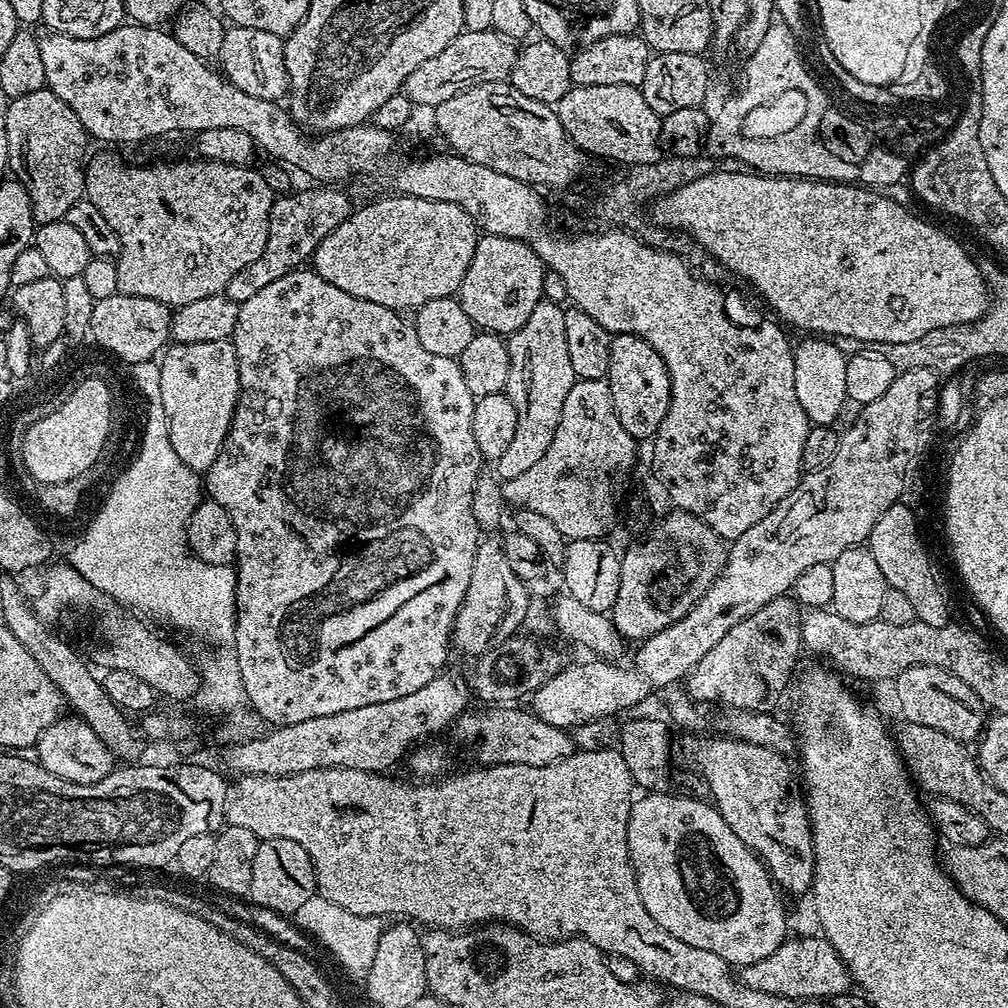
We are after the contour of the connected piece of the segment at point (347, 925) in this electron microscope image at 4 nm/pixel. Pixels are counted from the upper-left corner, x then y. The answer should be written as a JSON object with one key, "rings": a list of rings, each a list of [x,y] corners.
{"rings":[[[315,895],[310,902],[298,906],[294,914],[296,924],[304,932],[309,932],[342,967],[354,975],[363,977],[374,962],[374,953],[378,950],[378,938],[382,931],[382,920],[378,916],[359,916],[334,906],[325,896]]]}

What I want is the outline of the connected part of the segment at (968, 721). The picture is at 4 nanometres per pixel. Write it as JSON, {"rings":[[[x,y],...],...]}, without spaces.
{"rings":[[[910,666],[896,676],[894,687],[896,704],[907,723],[930,726],[933,730],[942,730],[942,734],[950,734],[950,738],[965,742],[976,742],[983,736],[985,706],[978,694],[974,694],[962,678],[950,674],[950,670],[942,666]]]}

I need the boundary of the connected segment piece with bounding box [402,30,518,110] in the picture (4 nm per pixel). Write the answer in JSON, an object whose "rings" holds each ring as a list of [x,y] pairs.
{"rings":[[[465,30],[458,34],[458,38],[454,38],[454,42],[450,42],[450,46],[446,46],[446,50],[442,50],[442,54],[426,58],[426,62],[422,62],[422,66],[418,66],[418,70],[414,70],[414,74],[406,78],[402,89],[403,95],[411,98],[413,105],[425,104],[428,110],[435,110],[442,102],[446,102],[446,98],[454,98],[454,94],[462,94],[468,88],[479,84],[499,84],[507,81],[511,77],[517,51],[517,45],[501,32]]]}

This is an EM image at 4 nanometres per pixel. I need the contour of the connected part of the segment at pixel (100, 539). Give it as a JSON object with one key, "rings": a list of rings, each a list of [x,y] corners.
{"rings":[[[147,360],[146,368],[136,368],[136,380],[152,398],[142,424],[138,454],[111,486],[83,538],[73,546],[68,563],[103,595],[123,607],[149,611],[182,632],[200,636],[212,646],[231,649],[236,638],[236,571],[232,566],[204,563],[188,551],[186,526],[203,499],[204,486],[199,473],[182,462],[170,440],[162,406],[159,363]]]}

